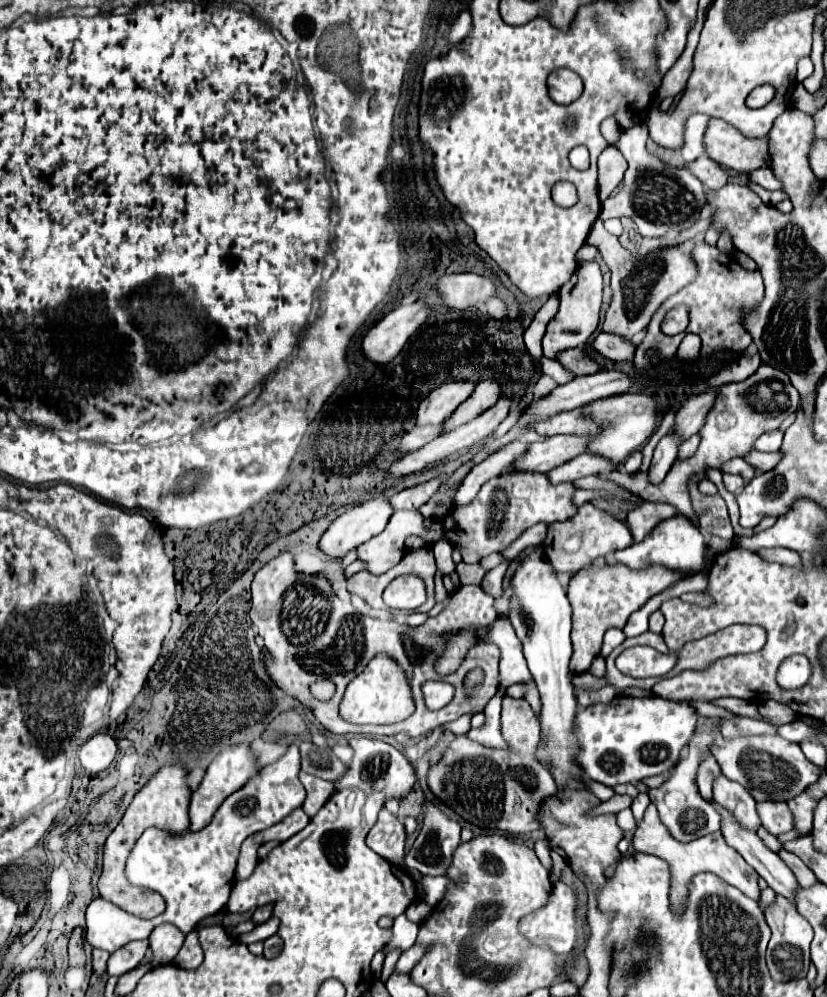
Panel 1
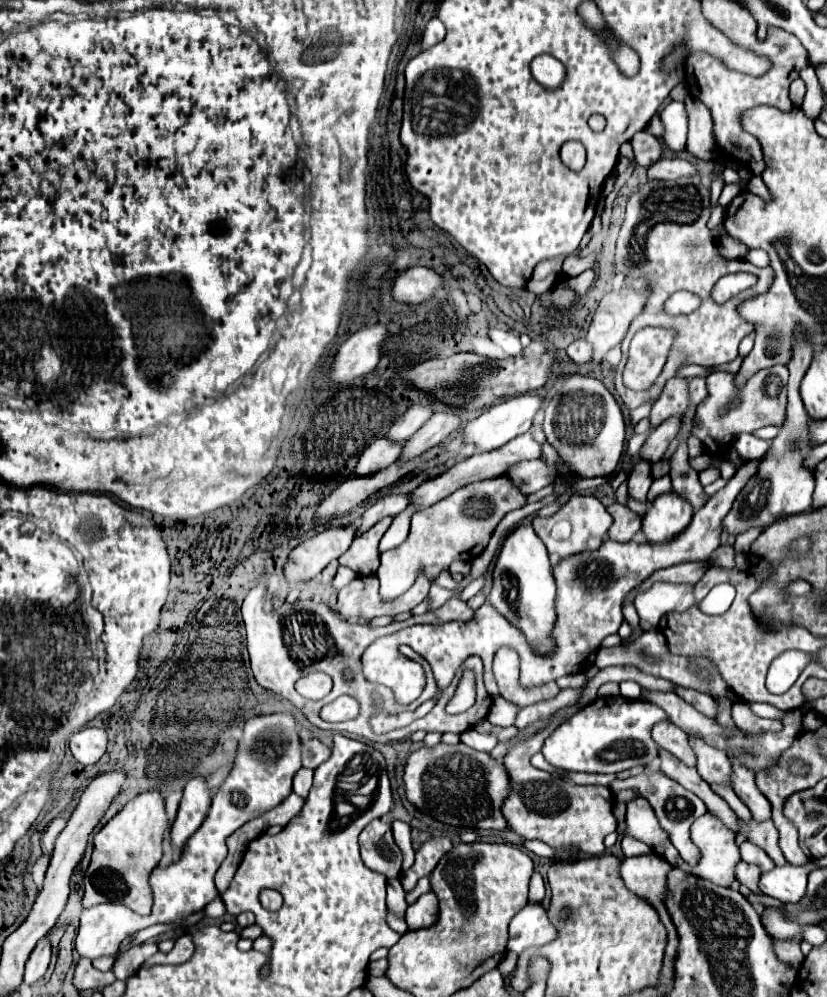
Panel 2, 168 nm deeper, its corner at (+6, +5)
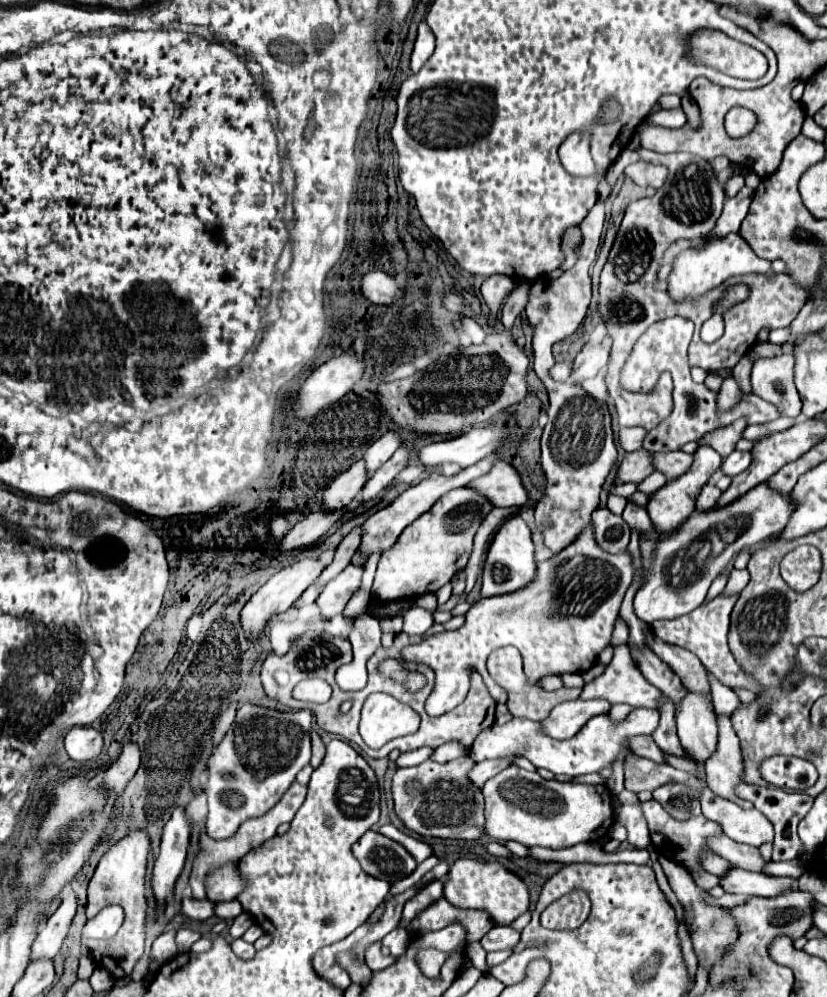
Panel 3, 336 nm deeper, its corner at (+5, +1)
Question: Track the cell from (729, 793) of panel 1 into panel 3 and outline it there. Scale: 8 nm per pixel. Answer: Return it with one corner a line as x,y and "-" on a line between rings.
685,693
677,711
677,733
681,745
697,759
705,761
713,755
717,745
717,717
711,695

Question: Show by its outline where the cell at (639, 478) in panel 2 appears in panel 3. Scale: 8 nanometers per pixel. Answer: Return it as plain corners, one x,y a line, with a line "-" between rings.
627,503
627,507
625,507
625,511
623,511
621,517
623,517
625,523
627,523
631,529
635,529
639,535
643,535
643,533
653,533
653,523
651,523
651,519
649,519
649,515
647,515
645,509
641,509
641,507
633,505
633,503

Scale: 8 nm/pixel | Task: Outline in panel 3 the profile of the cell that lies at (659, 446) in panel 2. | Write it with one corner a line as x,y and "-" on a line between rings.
639,449
623,457
617,469
617,481
619,483
641,483
651,473
653,473
653,465
651,465
649,451

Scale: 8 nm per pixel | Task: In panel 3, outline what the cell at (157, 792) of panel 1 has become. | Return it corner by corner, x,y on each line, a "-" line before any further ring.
131,831
127,833
117,845
113,845
99,861
93,879
89,881
89,901
87,901
87,917
95,917
107,905
119,905
125,913
123,925
113,939
105,943
97,943
87,939
81,949
103,969
111,973
113,979
121,979
131,975
135,963
143,955
143,941
145,941
145,915
147,915
147,901
145,901
145,869
147,869
147,851
149,851
149,837
145,831

